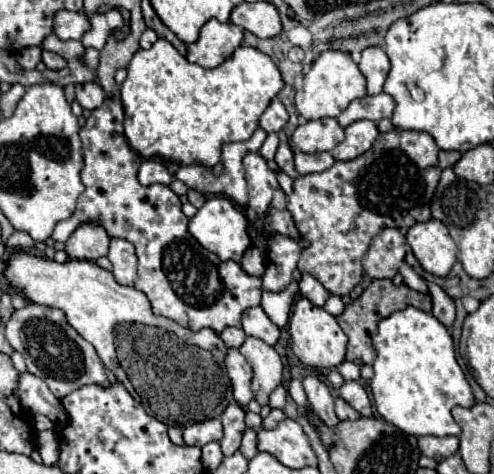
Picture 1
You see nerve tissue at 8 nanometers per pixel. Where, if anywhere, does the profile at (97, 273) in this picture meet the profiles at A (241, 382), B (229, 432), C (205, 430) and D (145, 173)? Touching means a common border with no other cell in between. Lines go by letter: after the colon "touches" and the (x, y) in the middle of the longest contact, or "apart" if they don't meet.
A: touches (228, 375)
B: touches (224, 409)
C: touches (202, 420)
D: apart

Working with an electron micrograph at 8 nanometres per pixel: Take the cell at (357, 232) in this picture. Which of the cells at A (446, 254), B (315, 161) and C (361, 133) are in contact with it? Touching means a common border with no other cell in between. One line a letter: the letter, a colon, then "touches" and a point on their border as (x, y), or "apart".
A: touches (419, 221)
B: touches (319, 171)
C: touches (359, 155)

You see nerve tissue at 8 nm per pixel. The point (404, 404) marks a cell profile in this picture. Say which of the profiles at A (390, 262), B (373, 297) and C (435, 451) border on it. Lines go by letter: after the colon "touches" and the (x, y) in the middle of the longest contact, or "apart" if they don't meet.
A: apart
B: touches (389, 315)
C: touches (438, 435)

